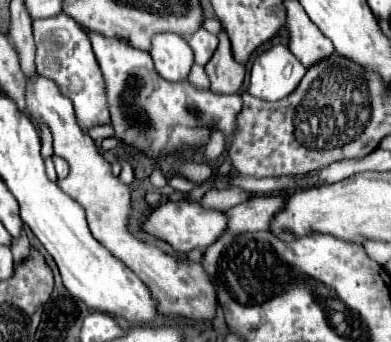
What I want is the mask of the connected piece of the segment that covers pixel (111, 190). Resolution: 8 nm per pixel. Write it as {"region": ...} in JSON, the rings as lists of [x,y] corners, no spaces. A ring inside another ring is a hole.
{"region":[[[45,77],[27,81],[27,113],[35,123],[45,121],[49,125],[53,133],[55,155],[63,157],[71,167],[69,175],[63,181],[57,181],[57,185],[85,209],[91,235],[115,257],[119,257],[145,285],[149,285],[153,297],[159,301],[159,313],[211,321],[217,313],[217,293],[205,269],[185,257],[169,257],[157,247],[147,245],[129,233],[127,219],[131,213],[131,189],[111,173],[111,163],[99,155],[93,139],[81,131],[75,121],[71,101],[61,95],[53,81]]]}

